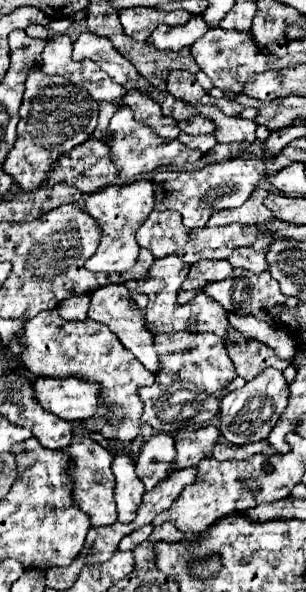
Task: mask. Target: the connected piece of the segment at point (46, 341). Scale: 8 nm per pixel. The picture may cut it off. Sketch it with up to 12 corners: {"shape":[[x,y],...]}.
{"shape":[[57,310],[31,318],[23,364],[43,378],[99,384],[83,428],[141,434],[149,372],[117,336]]}

